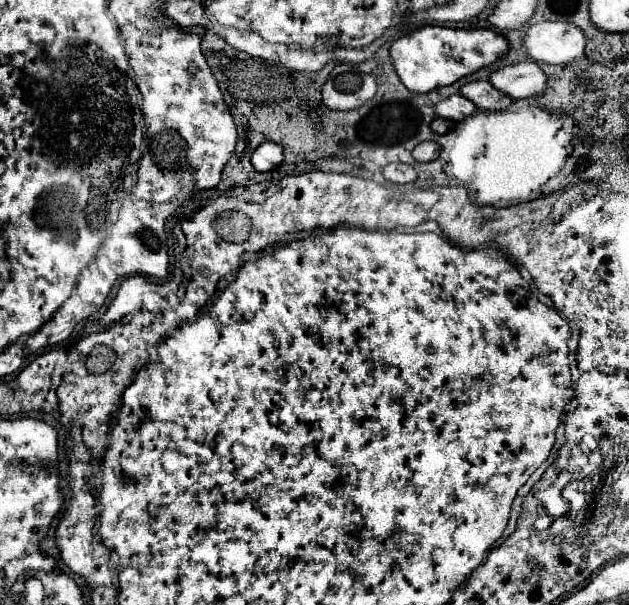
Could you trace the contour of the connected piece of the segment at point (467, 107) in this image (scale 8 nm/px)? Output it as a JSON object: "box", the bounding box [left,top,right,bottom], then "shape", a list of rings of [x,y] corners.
{"box":[435,93,477,121],"shape":[[[457,93],[457,95],[451,95],[451,97],[443,99],[443,101],[439,101],[435,109],[437,109],[437,115],[443,117],[443,119],[463,121],[463,119],[467,119],[469,115],[473,115],[477,107],[475,107],[467,97],[463,97],[463,95]]]}

